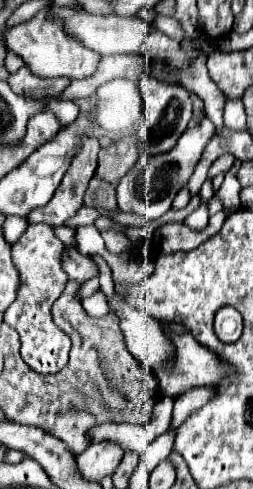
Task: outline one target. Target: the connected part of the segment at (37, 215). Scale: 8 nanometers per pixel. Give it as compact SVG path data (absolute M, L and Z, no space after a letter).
M96 138L82 140L82 146L72 158L52 200L46 206L32 210L32 214L28 216L29 224L47 223L54 227L63 226L68 218L82 208L84 192L88 188L90 178L96 172L98 152L100 152L100 146Z

